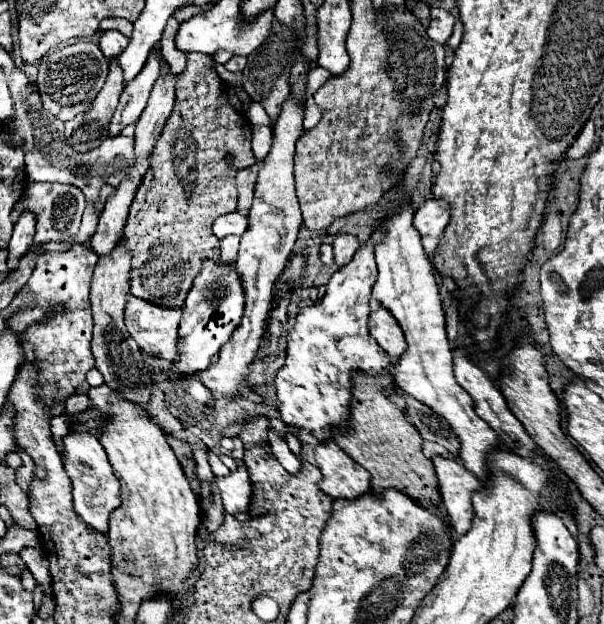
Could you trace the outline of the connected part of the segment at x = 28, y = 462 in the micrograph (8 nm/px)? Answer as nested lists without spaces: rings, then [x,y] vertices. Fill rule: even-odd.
[[[17,446],[16,453],[22,459],[22,467],[17,469],[16,480],[21,486],[21,489],[29,497],[29,484],[33,478],[34,463],[31,457],[19,446]]]

